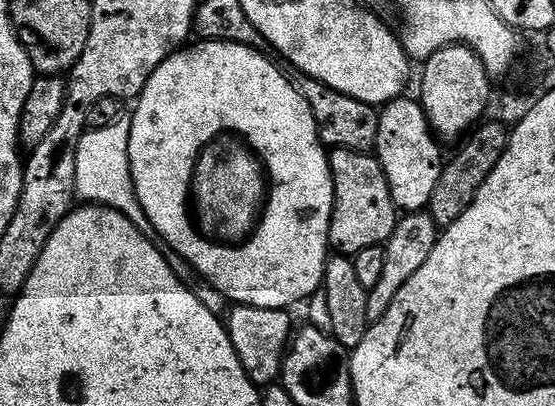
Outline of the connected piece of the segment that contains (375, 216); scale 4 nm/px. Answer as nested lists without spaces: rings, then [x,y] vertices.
[[[329,148],[329,173],[333,183],[333,209],[329,219],[329,247],[334,253],[352,257],[366,246],[384,245],[399,219],[387,178],[377,157],[350,148]]]

